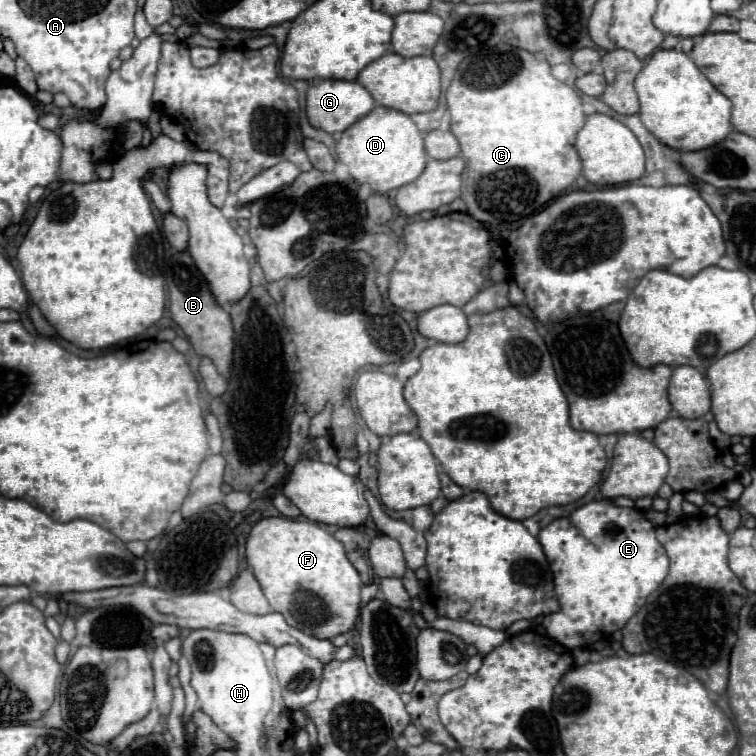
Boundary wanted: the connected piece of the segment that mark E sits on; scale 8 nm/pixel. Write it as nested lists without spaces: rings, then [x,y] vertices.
[[[594,500],[580,506],[576,512],[550,522],[538,534],[546,558],[554,574],[554,590],[560,602],[560,612],[548,614],[542,620],[546,634],[566,648],[588,648],[594,642],[608,638],[644,606],[646,598],[664,582],[668,574],[668,556],[654,534],[652,522],[636,508],[620,508],[608,500]]]

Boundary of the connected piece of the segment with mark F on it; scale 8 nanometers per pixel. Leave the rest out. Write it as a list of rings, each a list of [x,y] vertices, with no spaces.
[[[284,516],[265,517],[250,530],[246,542],[246,562],[256,574],[256,580],[262,586],[264,596],[268,598],[274,612],[280,612],[286,622],[302,632],[320,638],[332,640],[338,634],[346,634],[358,626],[360,616],[360,574],[348,560],[342,542],[334,538],[339,527],[312,522],[304,517],[298,519]]]

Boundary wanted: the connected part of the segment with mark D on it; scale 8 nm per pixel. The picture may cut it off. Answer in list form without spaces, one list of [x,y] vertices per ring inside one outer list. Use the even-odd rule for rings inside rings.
[[[376,106],[370,114],[344,130],[336,144],[336,156],[348,166],[350,176],[356,182],[368,184],[378,194],[386,194],[414,182],[428,164],[428,156],[424,152],[424,134],[408,114],[386,106]]]

